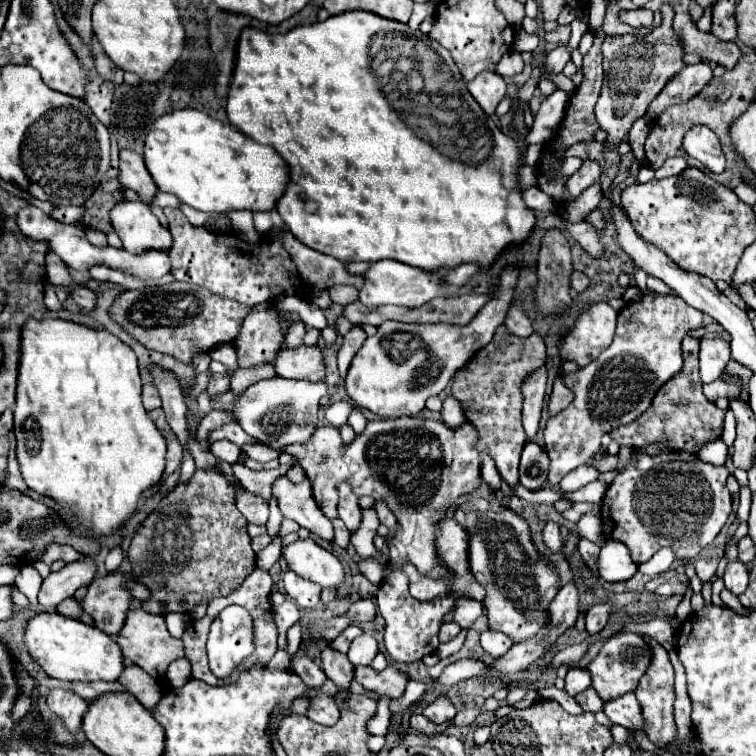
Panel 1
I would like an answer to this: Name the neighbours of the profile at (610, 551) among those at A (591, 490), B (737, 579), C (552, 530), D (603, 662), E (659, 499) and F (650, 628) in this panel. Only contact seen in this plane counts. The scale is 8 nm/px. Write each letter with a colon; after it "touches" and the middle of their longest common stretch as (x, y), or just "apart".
A: apart
B: apart
C: apart
D: apart
E: touches (626, 548)
F: apart

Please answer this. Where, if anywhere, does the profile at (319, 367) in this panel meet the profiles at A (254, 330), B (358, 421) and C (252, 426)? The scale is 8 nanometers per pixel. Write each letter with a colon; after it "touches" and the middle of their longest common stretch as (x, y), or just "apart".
A: touches (275, 358)
B: apart
C: touches (299, 379)

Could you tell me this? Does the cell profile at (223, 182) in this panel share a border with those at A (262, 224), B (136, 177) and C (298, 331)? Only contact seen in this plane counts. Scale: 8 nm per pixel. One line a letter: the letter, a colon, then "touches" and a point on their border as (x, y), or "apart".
A: touches (263, 210)
B: touches (149, 173)
C: apart

